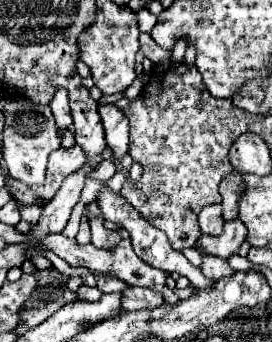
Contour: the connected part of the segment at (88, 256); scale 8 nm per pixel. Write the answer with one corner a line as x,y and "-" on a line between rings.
54,234
54,236
46,236
46,240
42,240
40,248
46,248
46,250
52,250
56,256
60,256
62,260
66,260
70,266
84,266
92,272
100,272
100,274
110,274
112,278
118,278
122,282
126,282
128,286
142,286
142,288
152,288
152,290
158,290
162,292
164,286
166,286
166,274
158,268
152,268
150,264
146,264
144,260
140,260
136,254
134,254
134,248
130,244
128,238
120,240
118,246
114,246
112,250
106,250
106,248
96,248
94,244
78,244
74,238
66,238
62,234

